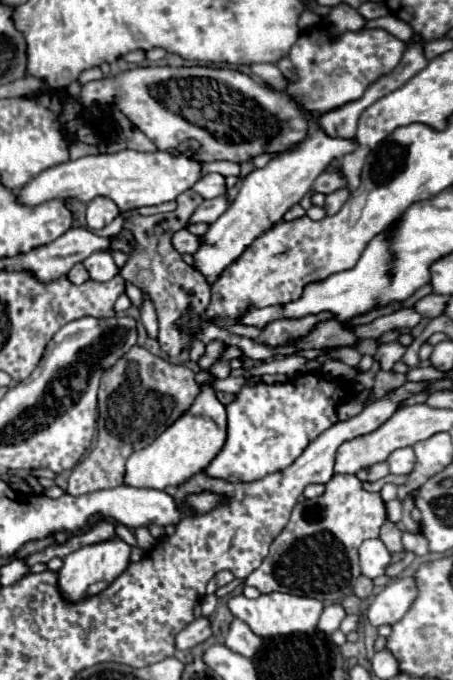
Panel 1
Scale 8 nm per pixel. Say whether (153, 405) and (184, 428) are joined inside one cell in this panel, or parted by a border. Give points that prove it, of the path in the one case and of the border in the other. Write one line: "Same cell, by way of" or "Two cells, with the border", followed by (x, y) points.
Two cells, with the border (130, 456), (135, 451), (150, 445), (161, 433), (164, 433), (171, 427), (176, 420), (179, 420), (179, 417), (185, 415), (199, 396), (201, 385)

